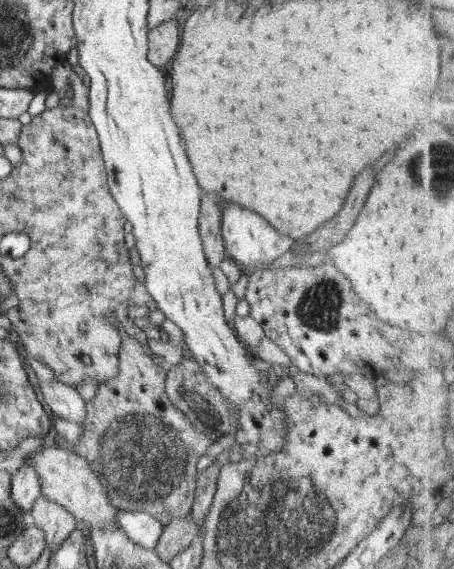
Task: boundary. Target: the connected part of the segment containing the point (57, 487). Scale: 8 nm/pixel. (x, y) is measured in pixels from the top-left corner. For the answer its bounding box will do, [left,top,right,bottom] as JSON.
[25,444,122,528]

